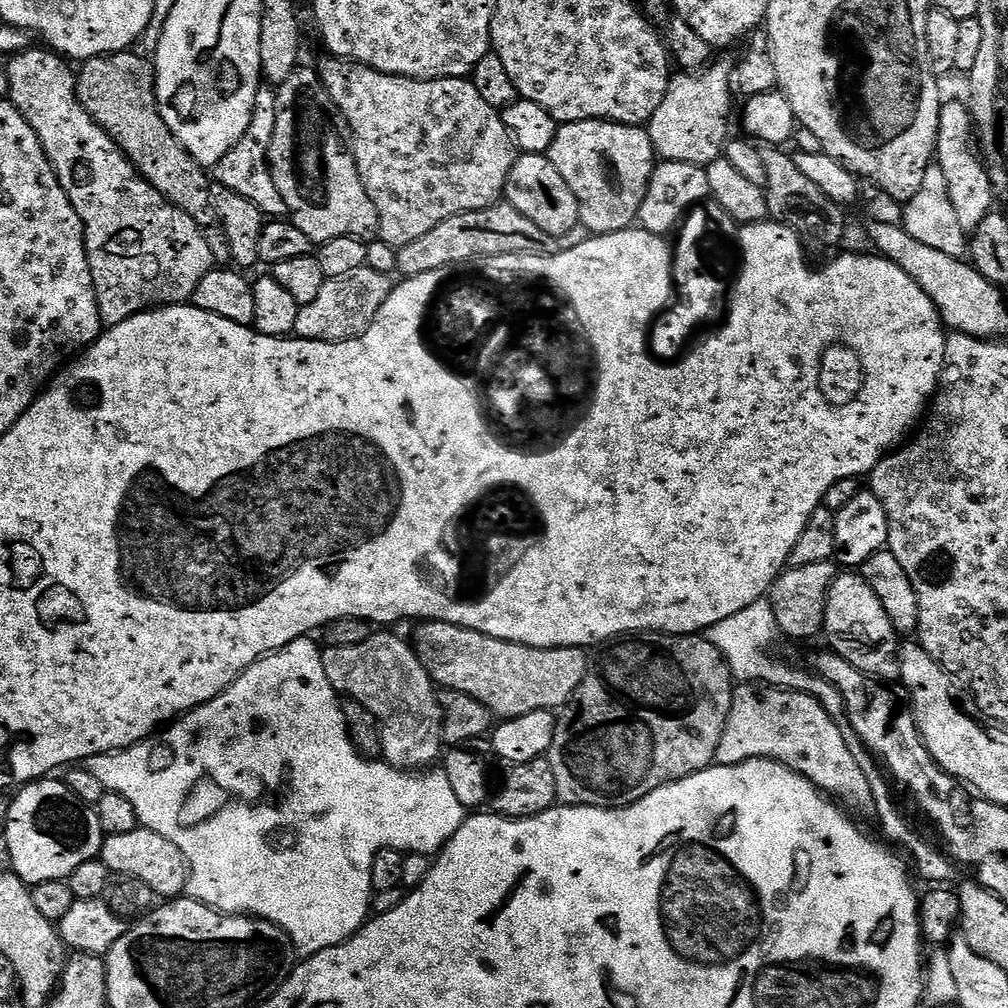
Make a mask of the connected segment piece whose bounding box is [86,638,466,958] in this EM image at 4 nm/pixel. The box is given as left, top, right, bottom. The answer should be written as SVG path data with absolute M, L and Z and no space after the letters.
M312 638L303 640L295 640L290 642L286 647L278 649L276 652L269 652L266 656L261 656L258 662L254 662L230 687L222 694L218 694L210 702L206 702L202 706L198 706L193 712L186 712L179 717L175 722L169 723L163 730L157 731L155 734L143 740L140 744L135 744L129 748L123 748L120 752L107 752L106 754L98 754L92 756L86 762L86 767L90 774L94 774L94 778L98 778L102 782L105 792L113 792L114 794L122 794L122 798L134 805L134 810L138 810L140 823L143 827L154 830L154 834L162 834L162 838L170 838L170 842L174 842L174 846L178 846L178 850L182 850L184 857L188 860L188 886L186 889L187 895L193 900L202 902L211 908L217 908L219 912L226 912L238 916L256 916L260 920L269 920L274 922L282 930L286 930L286 934L290 934L290 938L294 942L297 953L301 957L307 958L318 954L322 950L326 950L330 946L338 946L342 942L346 942L353 936L356 931L363 928L370 916L374 893L372 890L372 867L374 866L374 858L380 853L383 848L396 848L402 853L412 853L418 856L431 857L433 854L439 853L445 846L454 838L454 834L458 834L458 830L464 825L466 819L466 809L462 806L462 802L458 802L458 794L454 794L454 790L450 786L450 778L446 778L446 774L442 770L428 770L423 774L417 774L415 771L404 771L399 768L393 768L391 764L380 758L369 758L362 755L357 750L352 736L348 733L346 726L346 718L344 717L344 705L341 697L334 690L334 686L330 686L330 678L326 678L326 666L322 666L322 658L324 657L321 645L315 644Z

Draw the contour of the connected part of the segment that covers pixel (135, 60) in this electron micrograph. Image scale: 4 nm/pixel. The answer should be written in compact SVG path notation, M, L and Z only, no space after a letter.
M135 51L112 52L108 56L95 56L83 61L79 65L76 77L76 93L85 110L95 118L98 126L110 134L110 138L127 154L129 160L135 165L137 172L148 184L154 186L171 204L178 206L203 229L210 246L213 263L219 267L232 264L230 242L226 236L225 228L221 226L217 208L212 200L212 180L205 172L205 167L198 163L193 156L185 150L174 137L173 132L162 118L160 107L157 106L156 69L151 63L143 60L143 55L135 56Z

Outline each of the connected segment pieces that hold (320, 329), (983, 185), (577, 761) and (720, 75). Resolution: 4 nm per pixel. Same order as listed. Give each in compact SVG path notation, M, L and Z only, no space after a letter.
M367 266L343 278L327 278L318 298L309 304L301 304L295 335L302 340L325 340L327 344L358 338L374 322L378 310L382 310L382 302L390 298L393 287L391 275L378 273Z
M952 100L948 104L947 101L940 110L934 164L941 168L943 177L946 178L955 217L967 234L976 232L978 226L982 226L982 218L986 218L994 208L992 204L994 185L989 176L989 169L983 168L972 154L972 140L974 144L974 125L967 103L960 101L959 104L958 101Z
M628 634L607 641L597 652L600 653L591 657L586 678L556 725L550 759L561 805L625 808L663 784L716 764L718 744L728 728L732 709L734 677L726 658L708 639L700 634Z
M719 58L713 59L711 63L707 66L693 71L689 74L687 71L680 70L669 79L668 81L668 89L666 90L666 98L662 98L662 106L658 106L658 110L654 110L654 114L650 117L647 122L647 130L650 134L650 142L654 146L654 150L656 151L657 157L660 160L669 160L670 162L690 162L691 164L702 164L702 165L710 165L713 164L714 161L721 159L725 155L726 145L730 139L730 133L728 133L728 119L732 116L732 100L734 101L734 89L732 87L732 74L734 71L733 61L728 60L719 60Z

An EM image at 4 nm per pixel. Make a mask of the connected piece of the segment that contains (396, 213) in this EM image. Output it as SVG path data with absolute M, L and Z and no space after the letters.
M327 59L318 64L320 82L330 94L332 101L338 106L340 113L346 118L348 131L354 137L352 153L356 159L358 174L362 178L362 186L366 186L366 194L370 194L370 202L374 202L374 210L378 210L379 239L384 240L394 249L401 248L406 246L406 242L414 242L414 238L422 238L422 234L434 230L434 226L438 226L438 222L442 222L446 218L454 218L454 214L488 208L504 196L504 187L510 178L510 170L514 170L518 149L510 130L506 130L506 122L502 122L498 109L490 106L480 97L478 90L474 90L471 79L447 76L444 80L415 80L379 72L365 64L354 64L351 60Z

